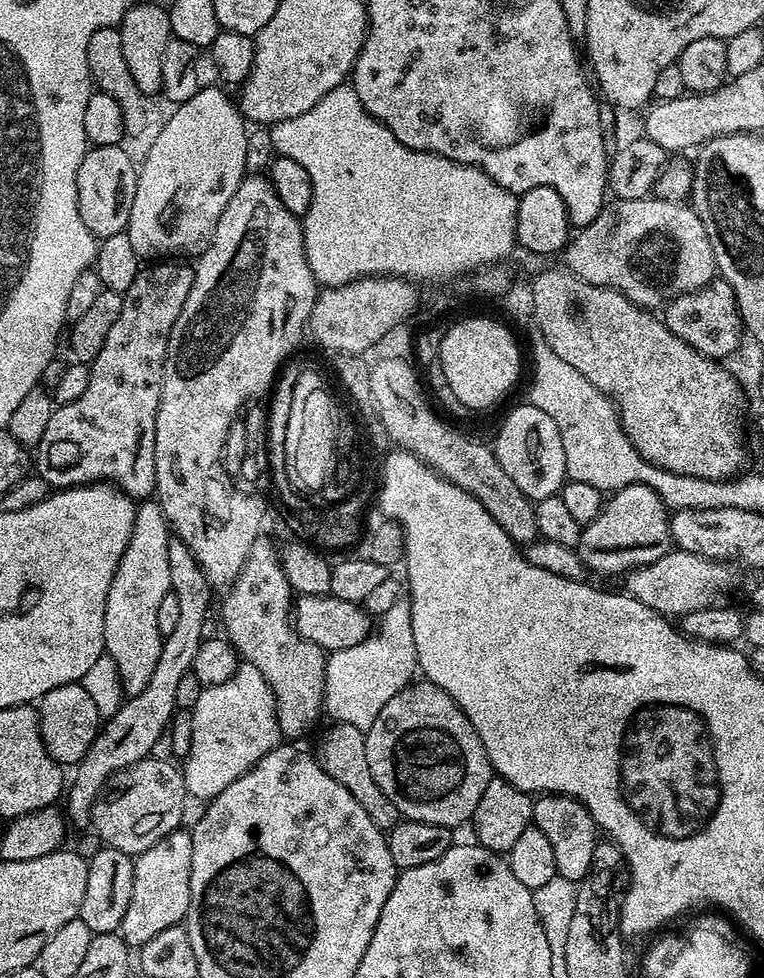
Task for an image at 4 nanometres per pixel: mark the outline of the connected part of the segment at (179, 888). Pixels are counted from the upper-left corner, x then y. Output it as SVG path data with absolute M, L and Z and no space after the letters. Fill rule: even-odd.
M177 830L164 833L154 846L150 846L150 850L135 857L134 890L118 929L129 948L139 950L154 938L154 934L166 930L166 926L181 923L187 917L188 907L192 904L190 862L193 854L191 831Z

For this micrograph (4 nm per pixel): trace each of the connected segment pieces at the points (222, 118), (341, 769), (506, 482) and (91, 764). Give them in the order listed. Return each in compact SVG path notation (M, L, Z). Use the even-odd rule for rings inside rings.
M213 86L206 90L198 90L198 94L194 94L194 98L190 98L186 102L182 102L177 106L177 113L174 114L170 122L163 127L162 132L155 139L154 146L150 151L143 153L142 163L138 168L136 177L136 193L134 194L134 206L130 206L130 218L128 219L127 234L130 238L130 246L134 246L137 256L141 258L196 258L204 251L206 245L210 242L210 238L214 234L214 226L218 226L218 218L222 218L222 210L226 210L226 202L230 202L230 198L234 198L234 190L238 190L238 186L244 180L248 168L248 128L249 125L244 119L244 115L240 113L237 101L232 100L223 92L225 89L220 86Z
M339 722L330 726L332 727L323 734L318 744L318 750L316 749L317 760L330 778L341 783L361 803L362 810L369 815L374 826L378 826L383 832L391 831L402 817L394 802L382 793L381 787L373 780L370 766L367 765L363 729Z
M396 361L380 364L376 368L373 377L373 387L376 391L376 399L382 402L396 402L392 398L400 400L402 394L402 406L408 406L408 416L416 412L416 420L410 420L410 446L405 446L403 451L412 452L429 468L433 468L442 478L454 482L462 490L466 490L510 534L510 538L518 546L533 544L540 536L538 522L536 521L536 510L533 501L528 499L522 490L514 483L514 478L502 470L495 451L488 448L480 440L471 440L464 432L455 432L449 421L443 415L436 416L437 409L430 405L429 397L420 393L422 388L421 379L412 379L412 373L404 364ZM436 411L436 412L435 412ZM444 420L445 421L444 421Z
M179 538L169 539L168 549L172 593L178 598L178 626L170 635L163 637L160 657L154 666L154 674L150 674L148 685L141 693L127 697L112 718L103 721L100 732L92 743L92 749L75 765L76 777L73 780L71 777L66 788L66 816L71 823L73 820L76 824L87 825L92 815L92 807L116 773L123 772L139 760L147 760L153 755L152 747L159 742L164 727L173 723L178 711L178 681L187 672L193 671L195 655L206 637L204 623L207 622L208 611L212 608L212 583L206 578L192 551Z

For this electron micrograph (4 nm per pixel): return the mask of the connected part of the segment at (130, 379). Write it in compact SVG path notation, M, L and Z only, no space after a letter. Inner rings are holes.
M188 262L149 264L152 264L149 268L148 265L141 267L134 282L130 282L130 290L122 294L122 314L118 314L118 322L114 322L110 334L106 334L106 342L102 342L98 358L92 360L90 382L82 398L74 398L74 402L53 407L50 422L46 422L46 430L34 446L35 475L42 477L53 489L107 482L115 484L137 502L155 493L154 430L162 394L164 359L170 330L174 330L174 322L178 314L182 314L182 306L186 306L186 298L190 294L190 286L194 286L196 274L193 265Z

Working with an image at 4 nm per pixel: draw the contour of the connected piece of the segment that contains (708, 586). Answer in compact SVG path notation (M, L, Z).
M670 550L658 562L633 568L623 577L623 591L633 596L642 606L650 606L659 616L679 618L694 610L711 608L720 594L732 584L732 572L727 563L711 560L698 554Z

